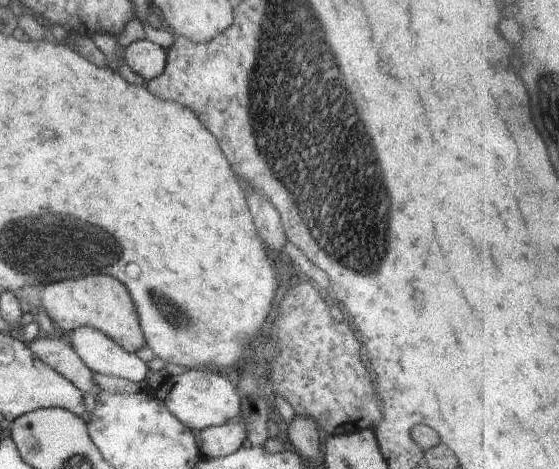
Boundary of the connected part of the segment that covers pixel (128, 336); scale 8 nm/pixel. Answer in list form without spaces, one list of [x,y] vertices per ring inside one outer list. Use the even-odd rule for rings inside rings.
[[[92,274],[76,280],[62,280],[41,286],[39,291],[42,295],[39,306],[45,309],[60,331],[71,332],[80,326],[92,327],[103,332],[129,353],[135,353],[146,346],[136,306],[126,286],[111,276]]]

